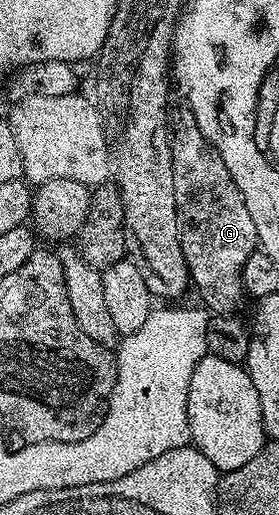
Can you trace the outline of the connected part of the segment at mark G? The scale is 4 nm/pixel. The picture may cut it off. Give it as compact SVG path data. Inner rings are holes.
M193 125L182 127L172 135L170 144L174 170L174 196L178 214L180 245L190 270L193 290L203 299L210 313L230 313L241 299L244 261L258 247L256 224L244 206L244 196L236 189L232 173L214 147Z

